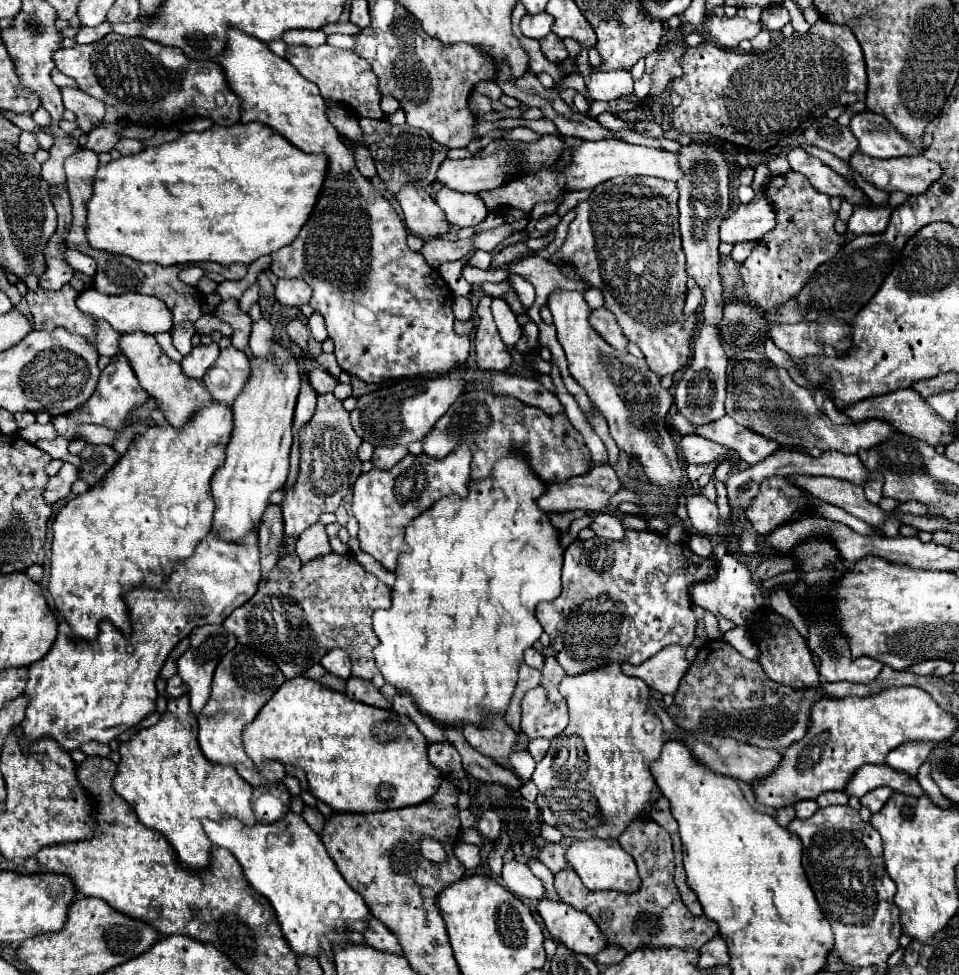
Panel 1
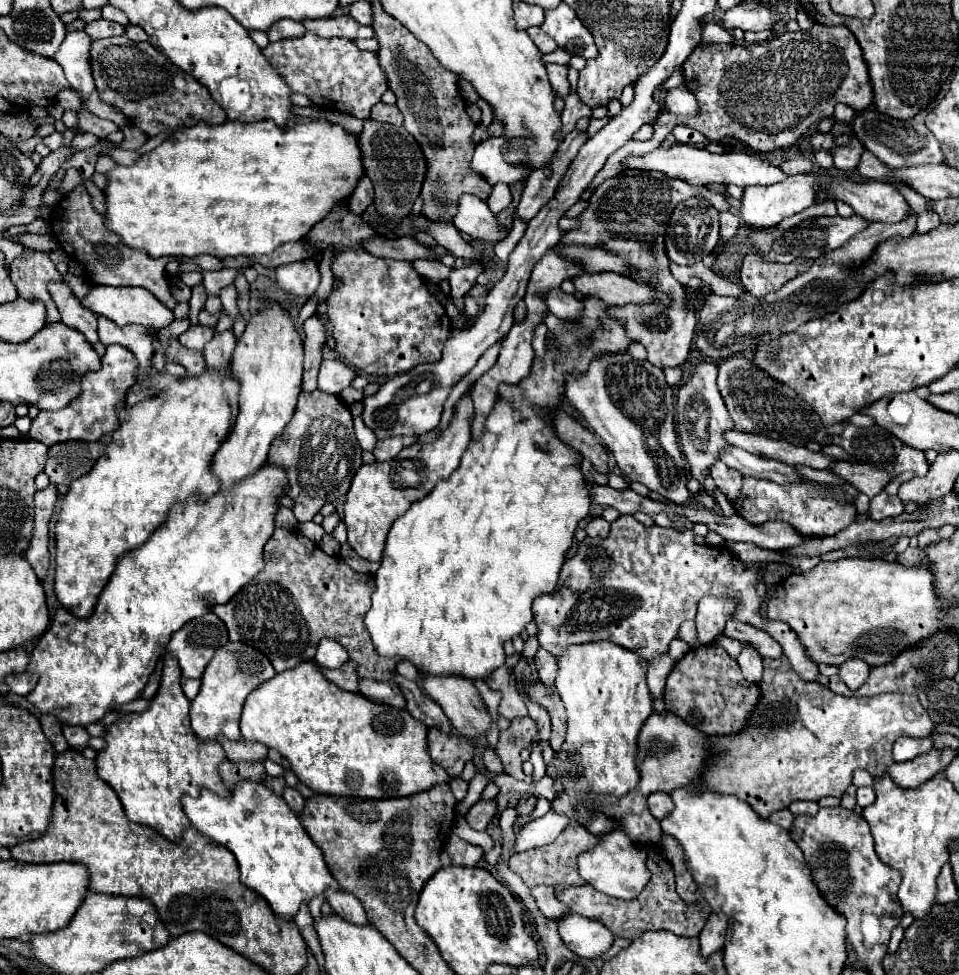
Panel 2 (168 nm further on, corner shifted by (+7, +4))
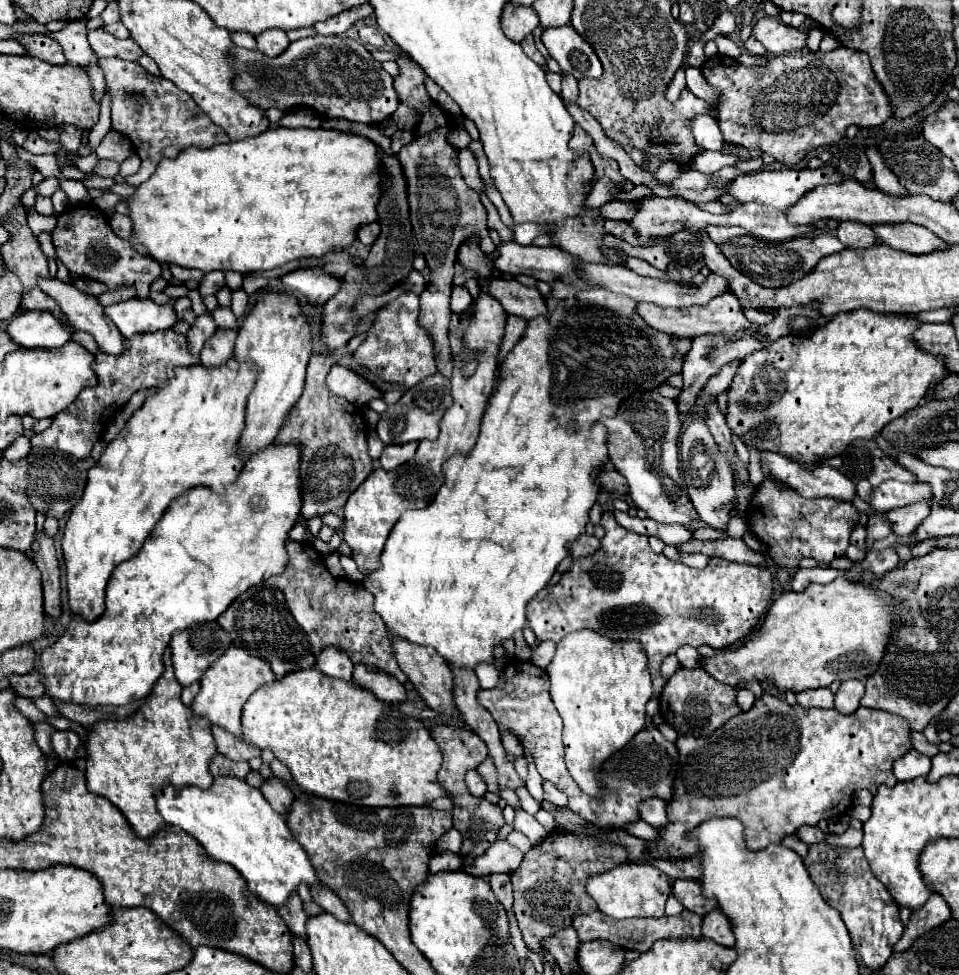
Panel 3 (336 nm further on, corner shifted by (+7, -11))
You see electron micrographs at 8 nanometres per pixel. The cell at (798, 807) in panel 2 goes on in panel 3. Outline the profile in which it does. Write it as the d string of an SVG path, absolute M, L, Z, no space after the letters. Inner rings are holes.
M800 826L798 830L796 830L796 836L802 840L802 842L806 842L806 844L816 844L818 840L824 840L824 832L818 828L818 826Z

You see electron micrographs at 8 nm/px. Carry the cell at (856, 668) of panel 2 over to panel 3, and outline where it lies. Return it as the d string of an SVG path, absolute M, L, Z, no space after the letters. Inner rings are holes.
M846 680L840 684L836 698L834 698L834 708L842 714L852 714L864 696L864 682L860 680Z

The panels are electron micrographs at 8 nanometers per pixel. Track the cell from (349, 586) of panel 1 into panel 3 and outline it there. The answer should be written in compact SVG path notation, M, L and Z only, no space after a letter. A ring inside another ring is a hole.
M286 540L286 552L288 552L290 560L282 574L272 576L272 578L264 580L262 584L256 584L250 590L246 590L244 594L240 594L230 604L230 608L218 618L218 624L230 634L234 646L246 650L250 656L266 660L272 666L276 680L284 678L290 672L312 668L318 654L322 652L322 648L336 646L336 648L342 648L354 664L364 664L364 666L368 664L376 670L382 670L382 672L394 676L400 684L406 684L408 678L400 670L400 666L392 654L392 640L388 640L386 626L382 624L380 616L376 616L376 612L374 612L372 594L366 588L362 588L346 578L334 578L326 570L322 554L318 554L312 548L312 544L308 544L308 542Z

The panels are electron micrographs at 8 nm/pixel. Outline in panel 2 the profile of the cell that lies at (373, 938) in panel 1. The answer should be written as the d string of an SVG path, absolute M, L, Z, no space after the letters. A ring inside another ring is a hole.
M328 889L326 901L334 909L334 913L338 913L342 919L346 919L350 923L356 923L356 925L368 925L368 917L362 909L362 903L356 897L352 897L350 893Z

